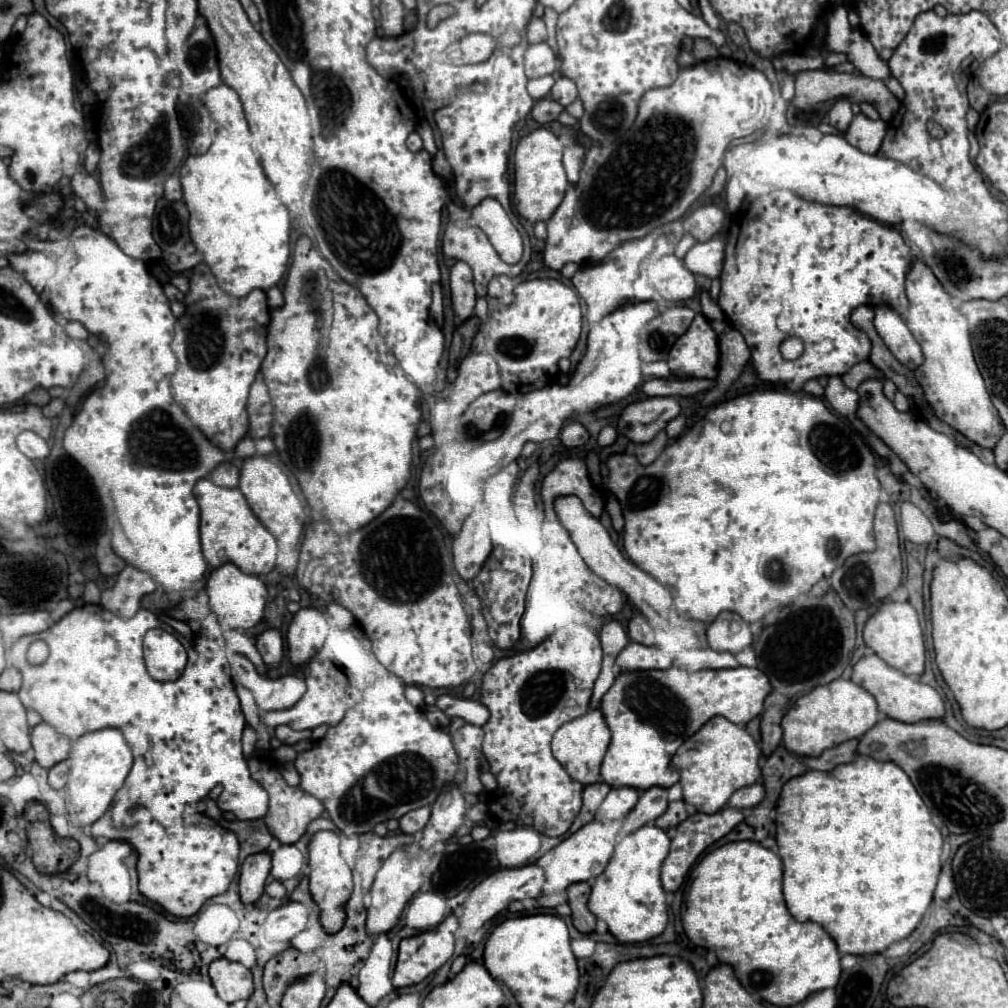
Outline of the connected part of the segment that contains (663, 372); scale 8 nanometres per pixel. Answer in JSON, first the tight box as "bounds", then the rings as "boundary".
{"bounds":[644,361,670,377],"boundary":[[[654,361],[654,363],[644,363],[644,377],[670,377],[670,369],[666,365],[666,361]]]}

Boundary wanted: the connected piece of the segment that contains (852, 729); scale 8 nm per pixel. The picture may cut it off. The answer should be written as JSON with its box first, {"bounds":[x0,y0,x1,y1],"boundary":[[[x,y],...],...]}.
{"bounds":[782,679,878,757],"boundary":[[[836,679],[828,685],[812,689],[800,697],[782,719],[782,745],[804,757],[818,757],[824,749],[862,737],[868,729],[878,723],[878,705],[872,693],[854,685],[848,679]]]}

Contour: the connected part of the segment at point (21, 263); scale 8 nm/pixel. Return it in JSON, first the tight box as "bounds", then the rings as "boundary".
{"bounds":[10,251,56,293],"boundary":[[[26,251],[20,255],[10,255],[10,267],[18,273],[22,273],[28,283],[42,293],[46,281],[54,275],[56,271],[56,261],[50,259],[48,255],[40,253],[40,251]]]}

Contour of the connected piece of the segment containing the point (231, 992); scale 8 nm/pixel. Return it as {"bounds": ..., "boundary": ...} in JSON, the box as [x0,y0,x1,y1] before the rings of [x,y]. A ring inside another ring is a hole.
{"bounds":[210,957,252,1003],"boundary":[[[220,957],[210,963],[210,979],[218,997],[226,1003],[248,999],[252,995],[252,971],[240,963]]]}

